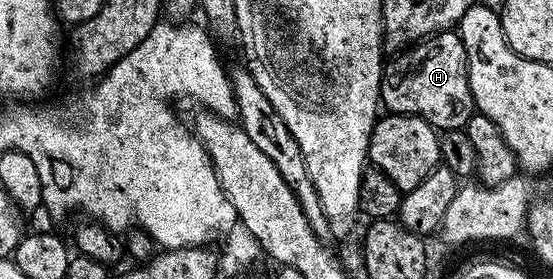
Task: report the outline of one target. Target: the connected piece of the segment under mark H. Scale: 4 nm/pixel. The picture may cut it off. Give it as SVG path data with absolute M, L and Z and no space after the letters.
M442 31L398 52L381 75L381 105L390 114L421 117L438 131L464 129L473 118L475 106L469 82L467 51L457 31Z

